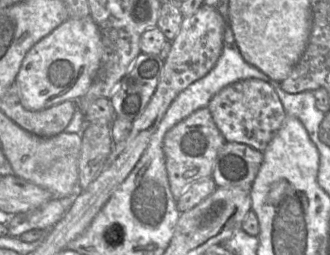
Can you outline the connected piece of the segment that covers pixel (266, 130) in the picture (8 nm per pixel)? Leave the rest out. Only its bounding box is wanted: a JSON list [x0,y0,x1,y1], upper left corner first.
[207,78,287,152]

